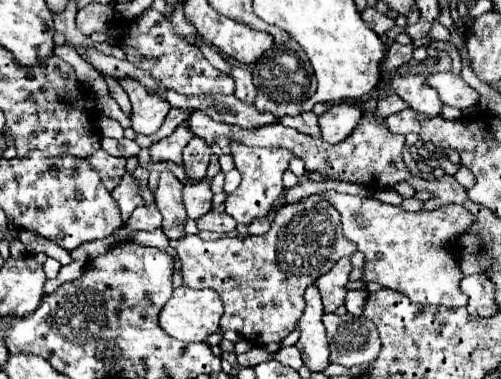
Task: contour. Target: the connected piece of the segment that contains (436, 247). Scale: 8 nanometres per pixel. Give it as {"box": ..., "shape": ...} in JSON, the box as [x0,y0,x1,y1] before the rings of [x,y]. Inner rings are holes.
{"box":[319,191,473,307],"shape":[[[323,191],[319,193],[323,201],[333,205],[343,215],[343,235],[351,239],[359,251],[365,253],[367,263],[363,267],[363,281],[375,281],[381,283],[387,289],[399,291],[405,297],[409,297],[417,305],[443,305],[443,307],[465,307],[467,295],[459,289],[459,281],[463,279],[459,271],[459,263],[453,259],[451,241],[453,237],[459,237],[473,221],[471,213],[467,209],[453,205],[453,207],[441,207],[435,211],[405,211],[399,205],[385,205],[381,201],[369,199],[369,197],[355,197],[355,195],[343,195],[337,191]]]}

